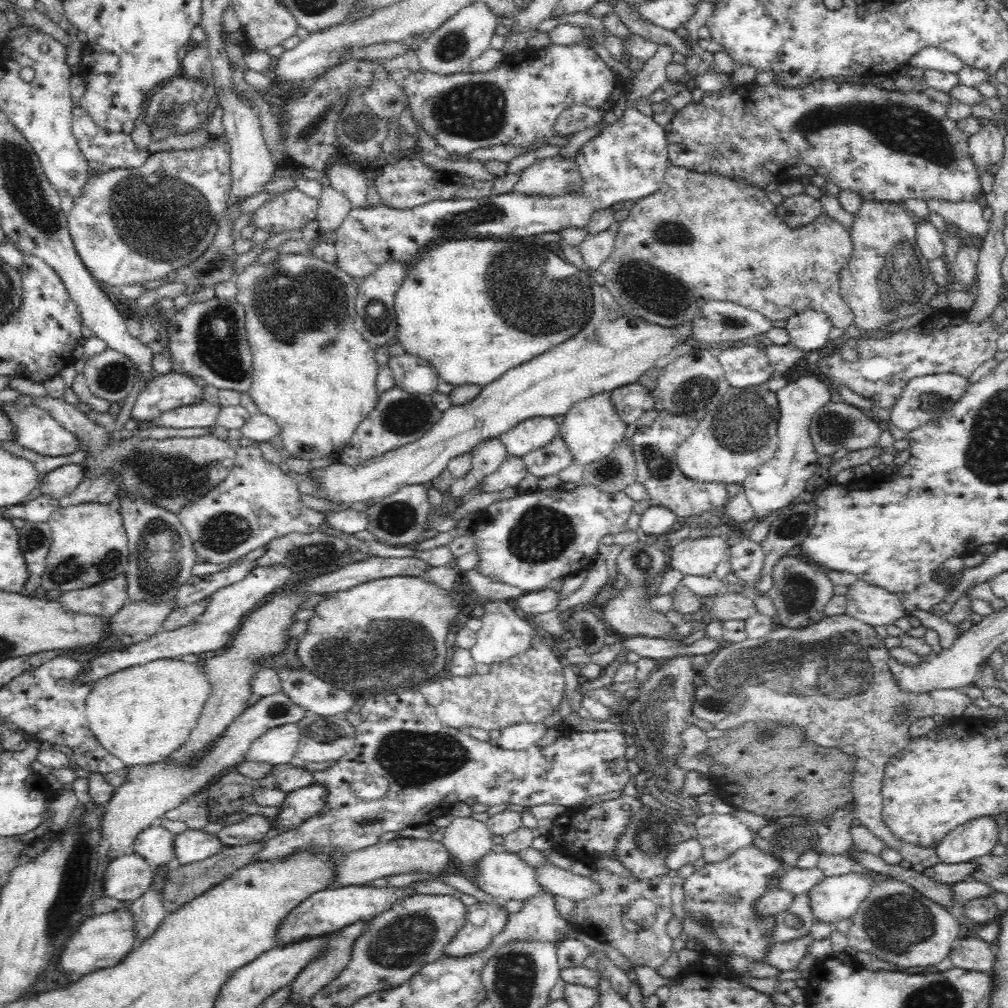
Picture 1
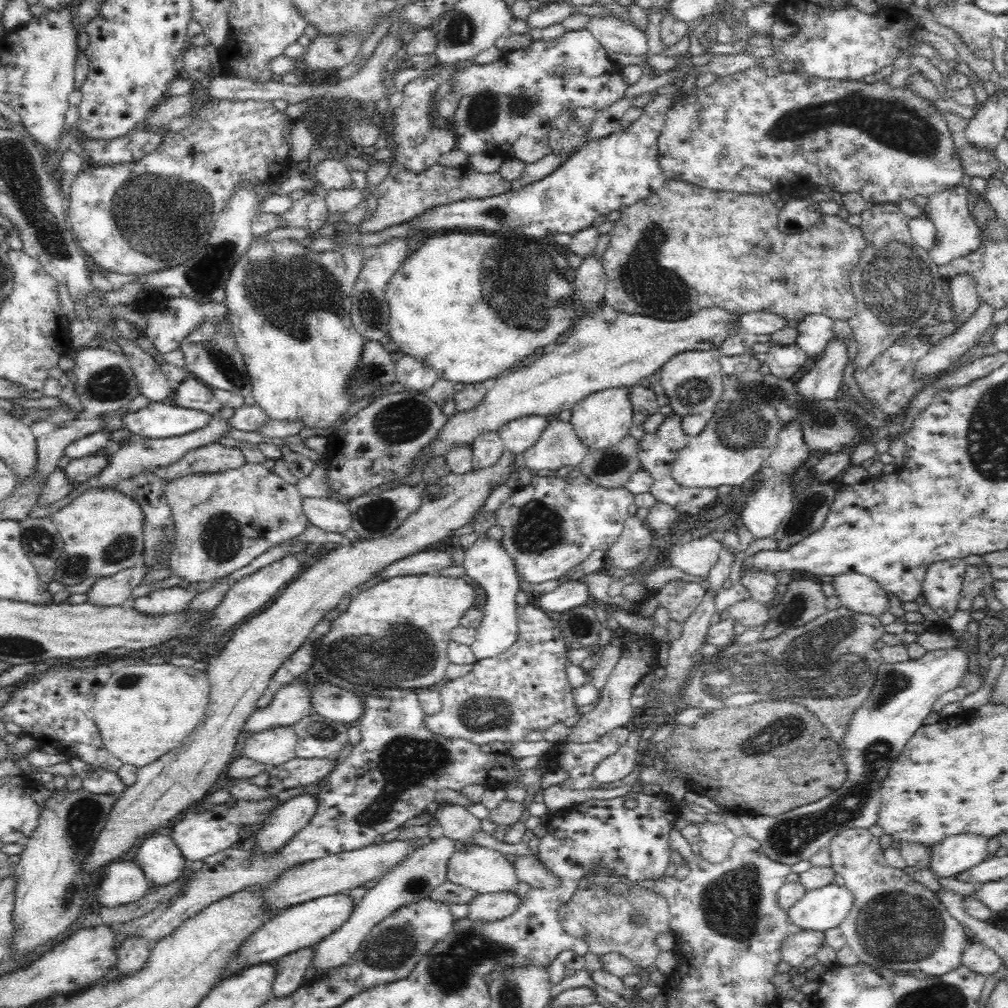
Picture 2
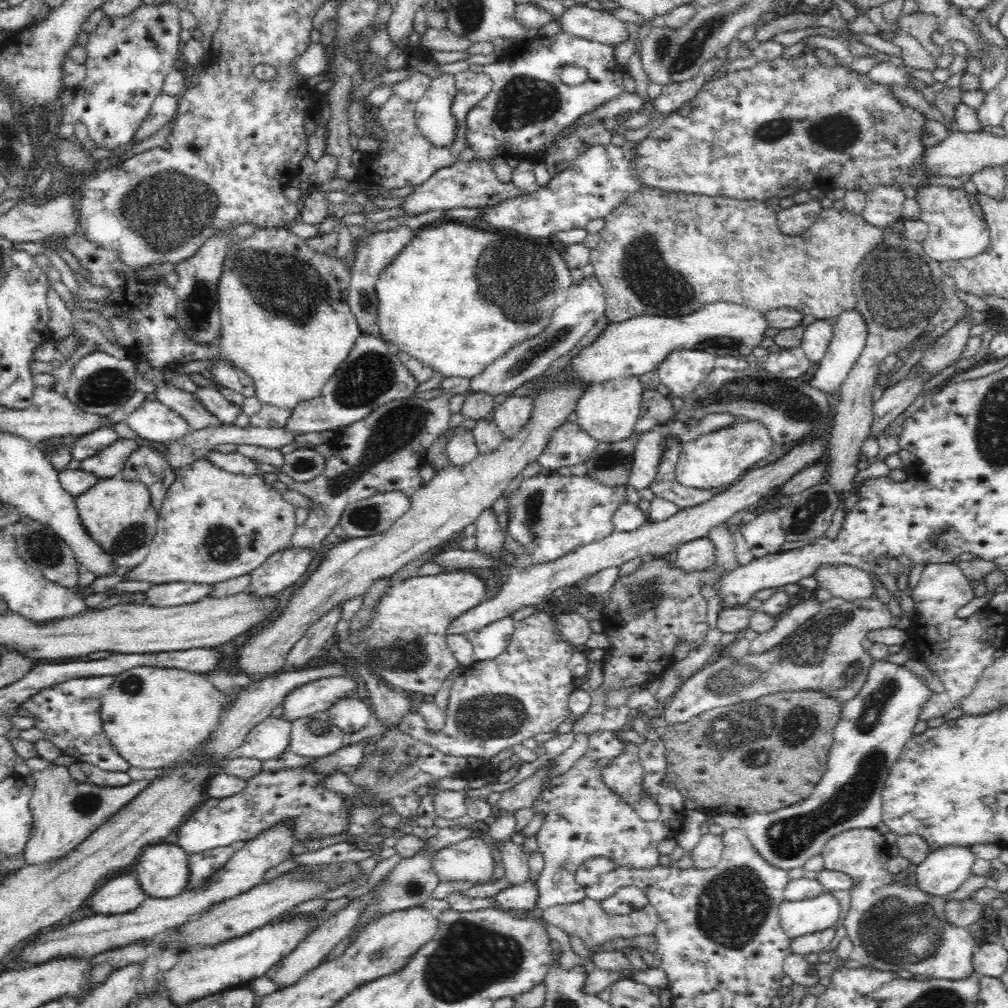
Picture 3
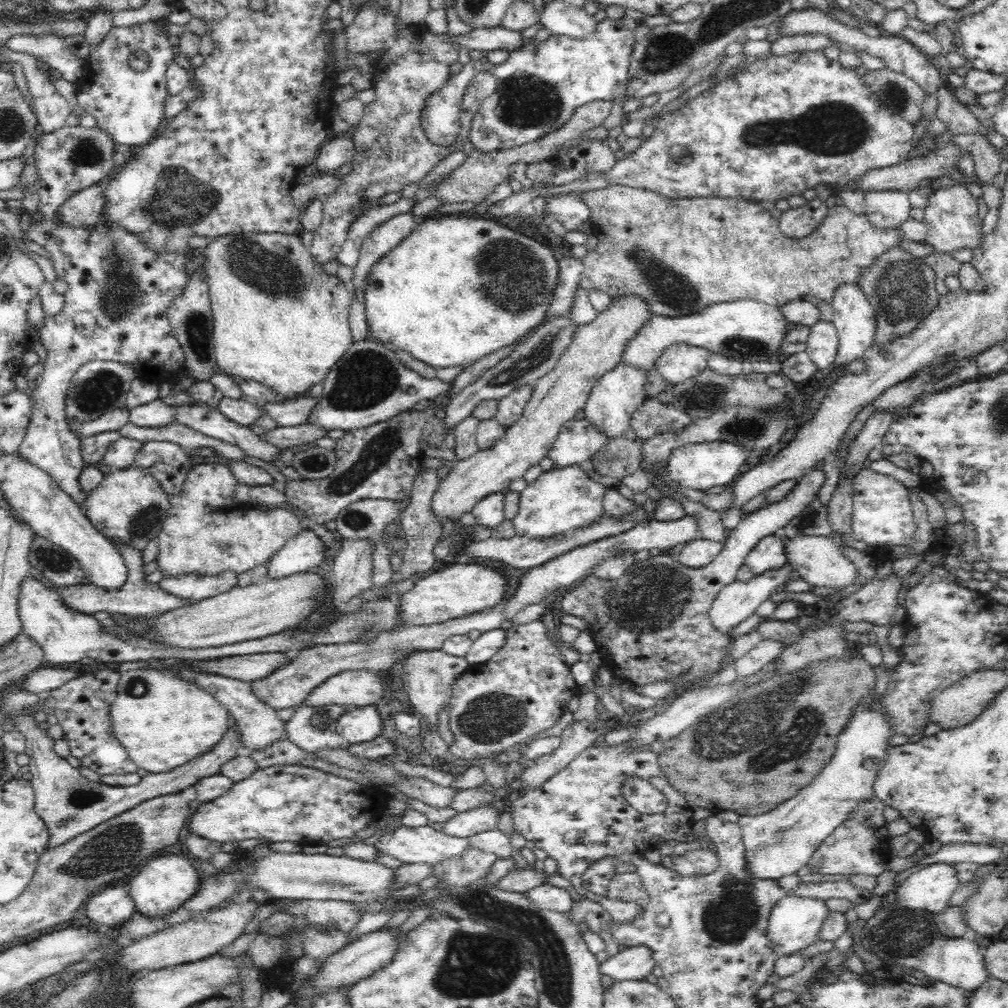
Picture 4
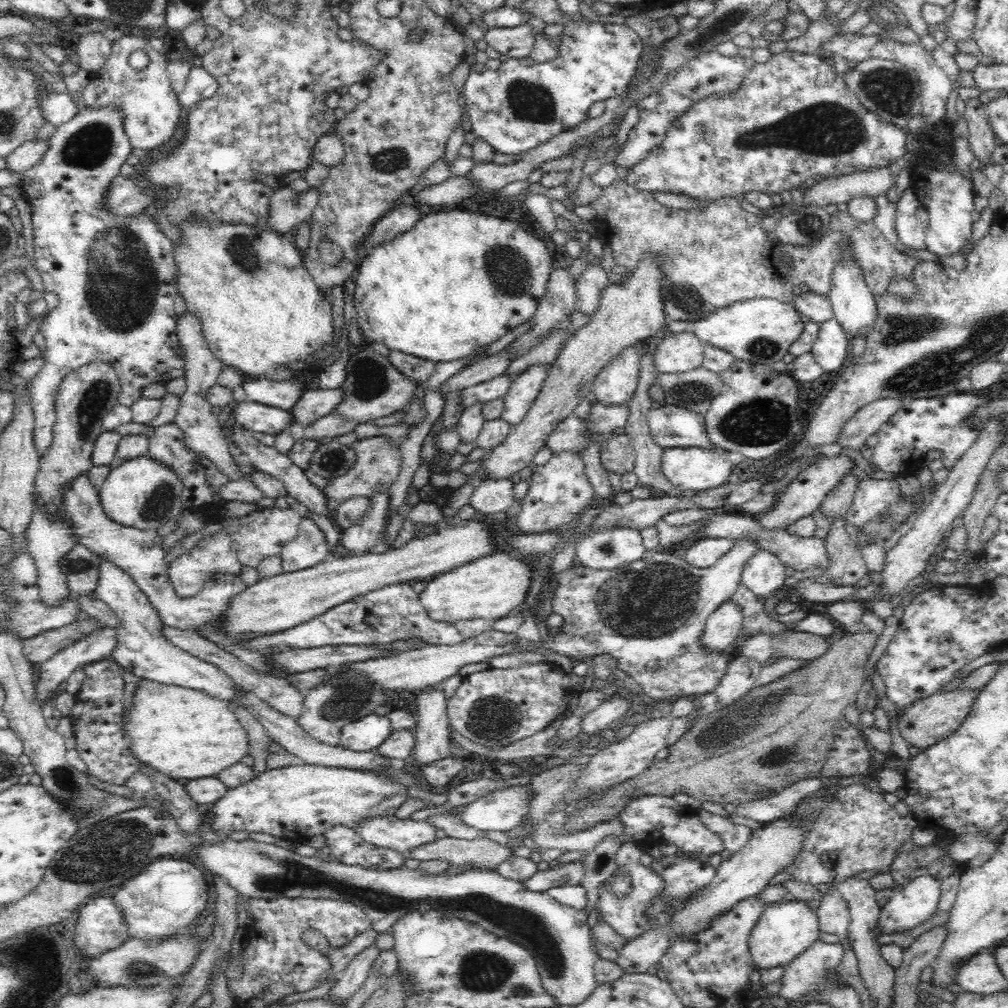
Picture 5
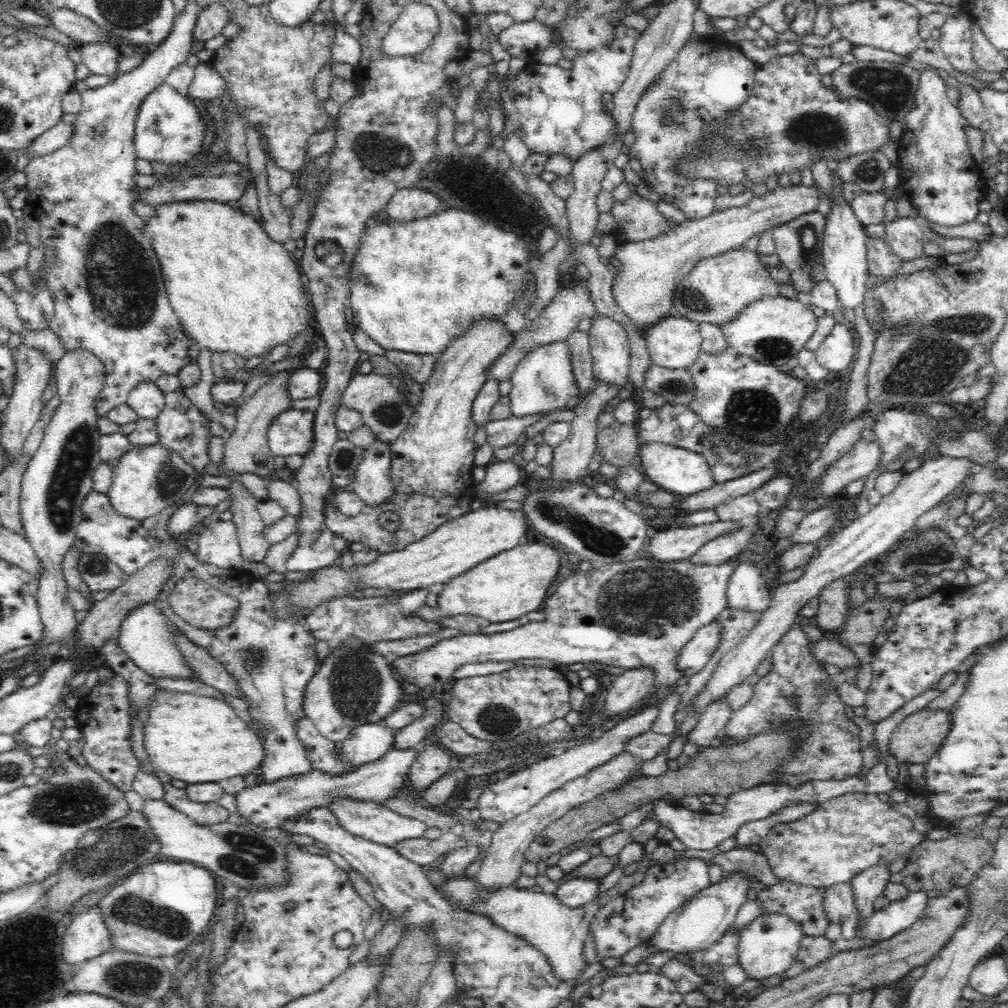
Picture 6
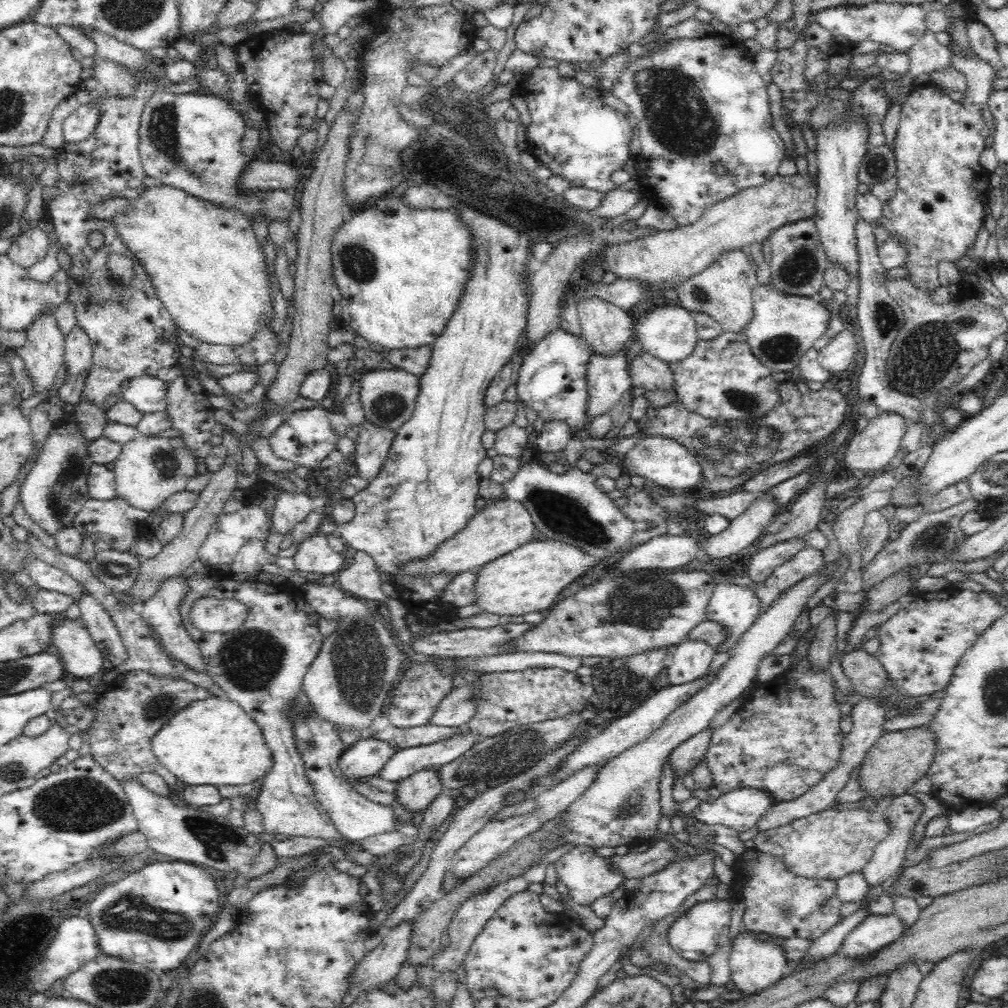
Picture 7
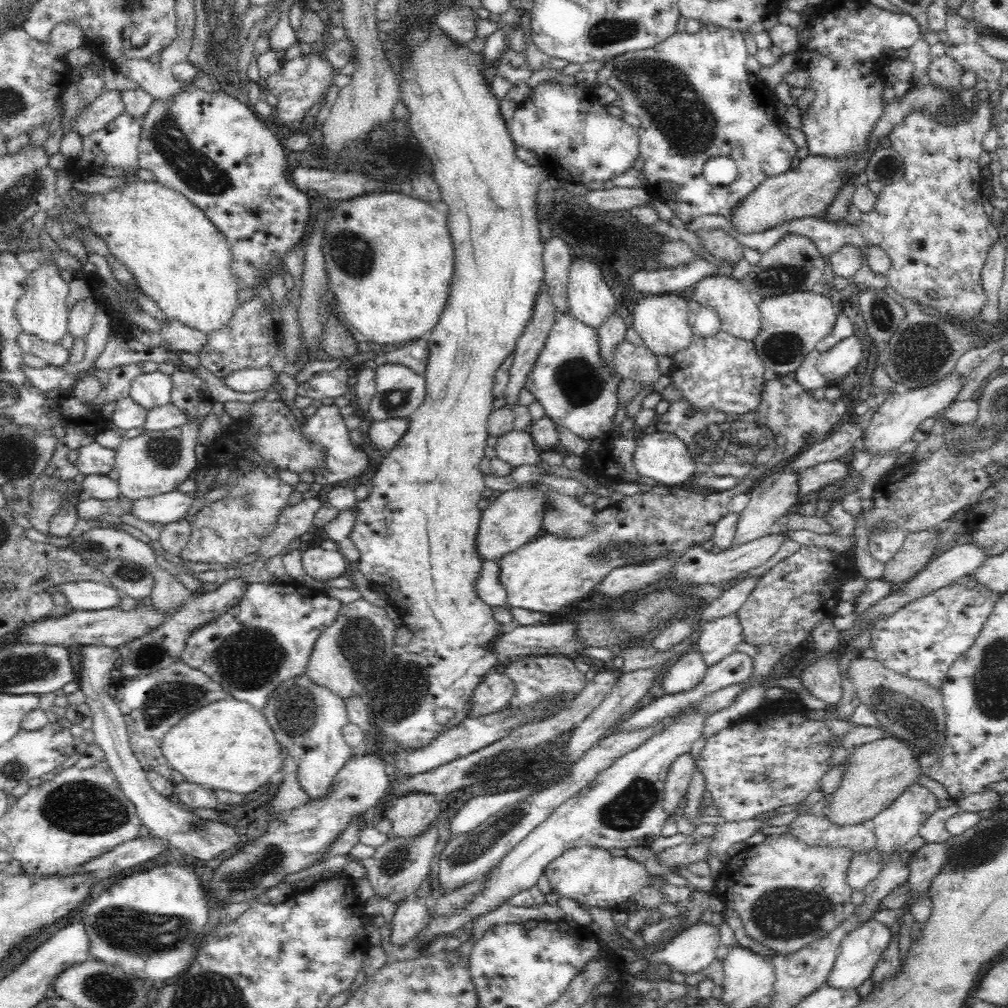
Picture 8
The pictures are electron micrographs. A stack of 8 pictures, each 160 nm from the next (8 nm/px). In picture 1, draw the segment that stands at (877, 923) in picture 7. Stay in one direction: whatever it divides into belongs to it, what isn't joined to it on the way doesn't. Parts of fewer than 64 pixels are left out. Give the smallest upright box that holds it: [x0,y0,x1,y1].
[935,817,999,864]

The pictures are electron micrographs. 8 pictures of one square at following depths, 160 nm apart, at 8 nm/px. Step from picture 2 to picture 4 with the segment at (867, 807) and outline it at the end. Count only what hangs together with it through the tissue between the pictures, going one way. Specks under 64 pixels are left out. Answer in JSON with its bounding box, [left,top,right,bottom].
[739,690,895,879]

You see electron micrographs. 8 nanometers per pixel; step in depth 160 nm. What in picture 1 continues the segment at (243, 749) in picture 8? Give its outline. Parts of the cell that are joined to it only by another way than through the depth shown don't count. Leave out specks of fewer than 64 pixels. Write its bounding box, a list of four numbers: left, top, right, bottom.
[85,658,211,766]

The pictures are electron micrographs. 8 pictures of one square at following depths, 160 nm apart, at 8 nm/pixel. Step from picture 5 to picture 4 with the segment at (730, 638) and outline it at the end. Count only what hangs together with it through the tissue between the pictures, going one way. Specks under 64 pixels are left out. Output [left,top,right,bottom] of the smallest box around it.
[709,562,793,634]

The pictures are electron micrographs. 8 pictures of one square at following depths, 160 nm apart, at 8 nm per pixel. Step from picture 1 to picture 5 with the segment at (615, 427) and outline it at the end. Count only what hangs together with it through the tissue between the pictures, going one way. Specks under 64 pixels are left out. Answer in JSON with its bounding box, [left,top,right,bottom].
[592,348,640,406]

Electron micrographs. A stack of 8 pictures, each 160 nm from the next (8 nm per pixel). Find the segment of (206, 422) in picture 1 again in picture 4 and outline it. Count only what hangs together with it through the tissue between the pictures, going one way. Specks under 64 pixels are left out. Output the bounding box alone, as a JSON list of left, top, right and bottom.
[129,398,174,428]

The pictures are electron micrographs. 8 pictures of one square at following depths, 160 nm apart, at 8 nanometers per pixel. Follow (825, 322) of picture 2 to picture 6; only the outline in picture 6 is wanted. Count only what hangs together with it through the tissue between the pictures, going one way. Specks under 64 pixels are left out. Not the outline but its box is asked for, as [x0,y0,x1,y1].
[815,321,855,374]

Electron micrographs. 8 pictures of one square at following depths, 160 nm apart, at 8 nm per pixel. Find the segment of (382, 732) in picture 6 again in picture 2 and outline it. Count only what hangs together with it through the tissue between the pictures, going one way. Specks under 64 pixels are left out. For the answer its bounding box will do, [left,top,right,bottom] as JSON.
[310,681,363,723]

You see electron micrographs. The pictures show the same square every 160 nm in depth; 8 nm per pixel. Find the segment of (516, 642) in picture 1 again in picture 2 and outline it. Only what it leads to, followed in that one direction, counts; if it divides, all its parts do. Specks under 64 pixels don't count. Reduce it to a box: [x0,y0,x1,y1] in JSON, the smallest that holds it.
[463,535,519,660]

